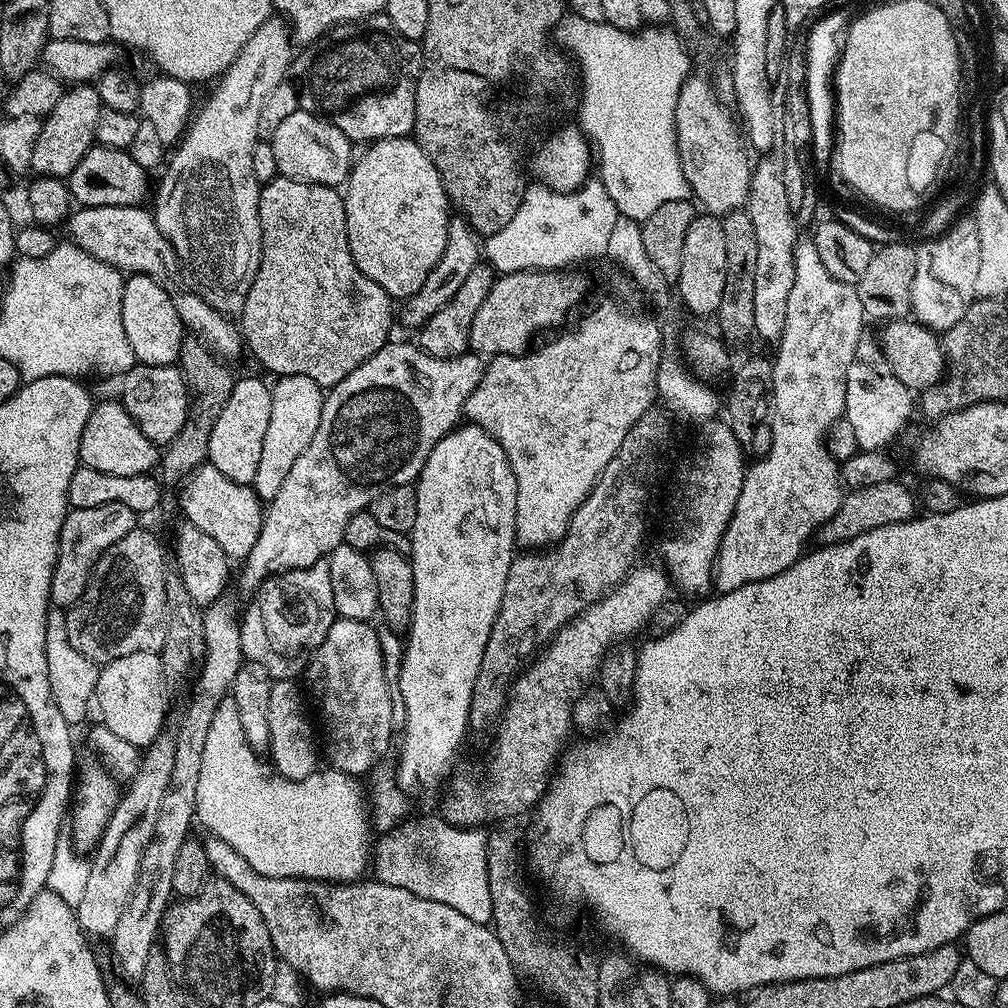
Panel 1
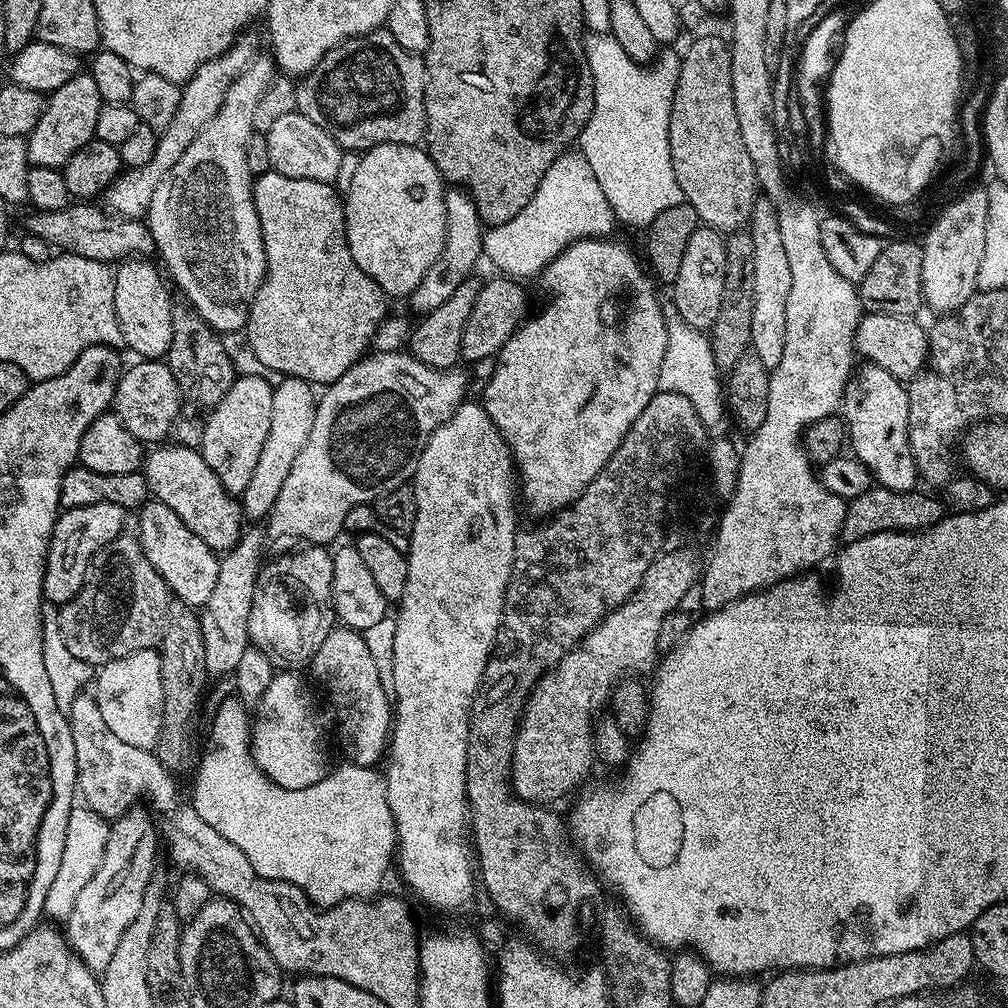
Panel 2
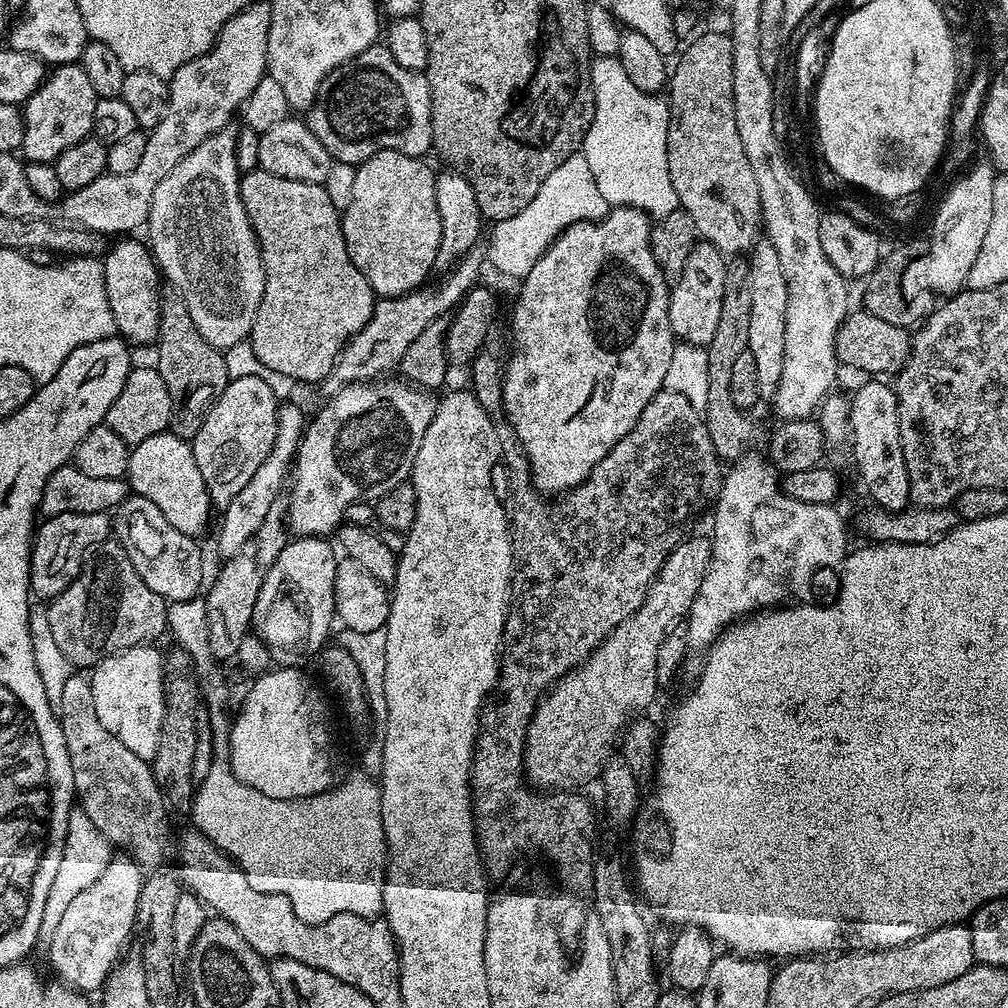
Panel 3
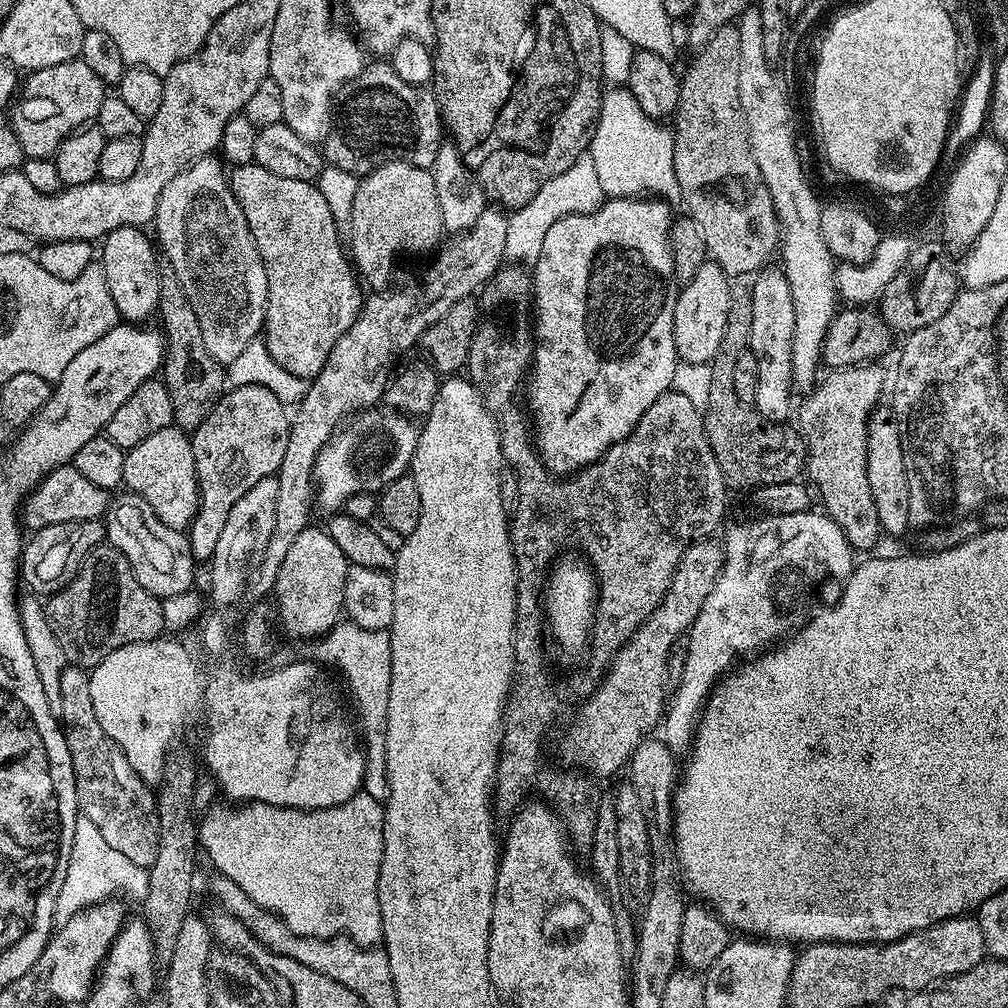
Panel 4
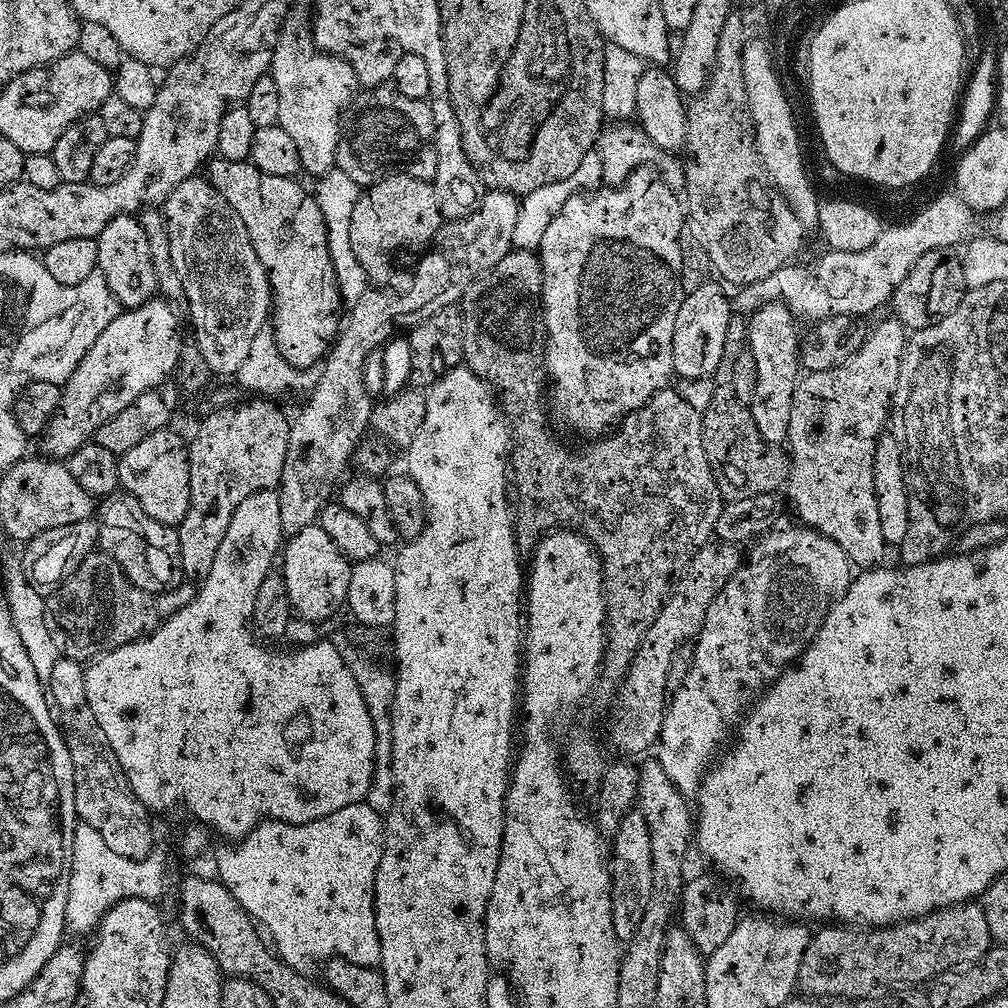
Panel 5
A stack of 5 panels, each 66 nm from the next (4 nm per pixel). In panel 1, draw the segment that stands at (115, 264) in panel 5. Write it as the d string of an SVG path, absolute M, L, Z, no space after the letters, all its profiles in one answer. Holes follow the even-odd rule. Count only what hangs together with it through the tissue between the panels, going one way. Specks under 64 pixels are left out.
M132 274L124 281L122 290L122 327L126 329L126 339L130 342L130 350L134 350L137 361L150 366L166 366L176 364L180 359L180 351L186 339L186 329L182 318L178 318L178 310L174 310L174 302L158 282L149 276Z

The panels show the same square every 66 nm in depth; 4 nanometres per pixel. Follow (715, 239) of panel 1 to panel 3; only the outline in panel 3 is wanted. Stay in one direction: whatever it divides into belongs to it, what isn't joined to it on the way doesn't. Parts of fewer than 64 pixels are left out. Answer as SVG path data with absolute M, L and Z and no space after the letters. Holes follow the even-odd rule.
M698 242L690 252L690 259L686 262L686 270L682 270L682 278L678 278L670 288L668 313L673 337L686 344L707 346L712 343L714 334L718 331L718 320L722 318L722 296L728 281L728 265L725 253L717 250L713 244Z

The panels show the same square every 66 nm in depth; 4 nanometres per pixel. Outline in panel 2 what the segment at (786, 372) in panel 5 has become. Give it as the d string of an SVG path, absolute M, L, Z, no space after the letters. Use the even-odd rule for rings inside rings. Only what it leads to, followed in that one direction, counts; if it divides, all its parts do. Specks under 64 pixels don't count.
M757 199L750 231L754 238L754 322L750 350L762 358L762 366L771 370L782 362L782 350L786 350L786 297L790 294L790 265L778 230L776 208L771 200Z

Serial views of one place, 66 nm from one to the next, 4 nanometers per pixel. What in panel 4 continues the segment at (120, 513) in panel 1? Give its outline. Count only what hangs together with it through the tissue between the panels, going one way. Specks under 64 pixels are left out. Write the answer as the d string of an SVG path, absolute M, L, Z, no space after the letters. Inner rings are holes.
M103 519L87 520L86 522L58 522L58 526L37 528L29 536L32 537L29 540L27 537L20 554L19 575L22 577L23 583L25 580L33 588L29 588L33 593L47 598L54 592L61 592L76 577L82 562L90 554L90 550L94 550L99 544L105 543L106 524Z

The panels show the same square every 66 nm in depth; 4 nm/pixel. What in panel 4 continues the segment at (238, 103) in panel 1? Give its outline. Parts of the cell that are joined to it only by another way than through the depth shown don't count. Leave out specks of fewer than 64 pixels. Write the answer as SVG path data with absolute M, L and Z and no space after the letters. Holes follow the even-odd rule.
M215 155L204 156L168 183L158 198L154 240L163 259L174 266L182 290L198 314L202 342L206 342L210 358L227 366L251 339L261 335L268 283L246 214L234 198L229 173L223 167Z

